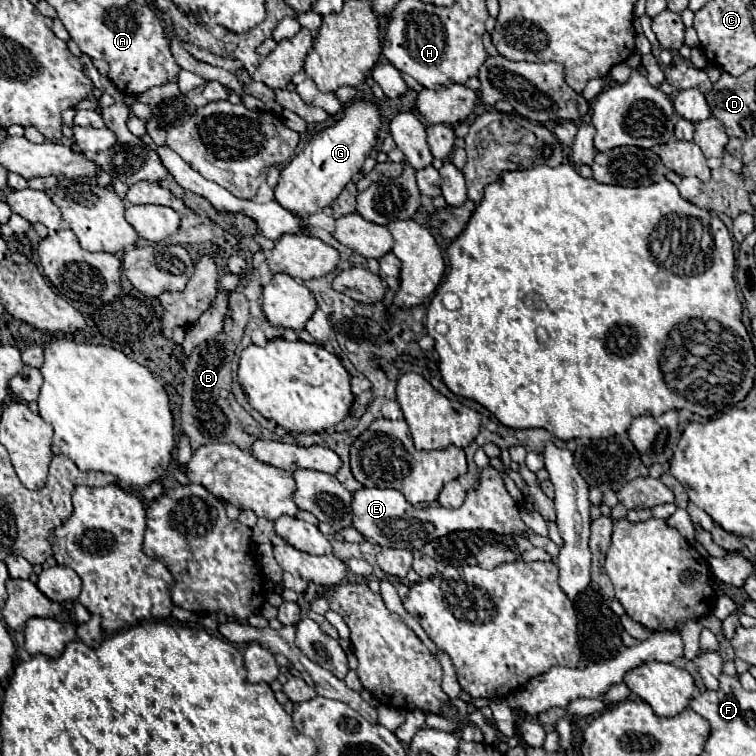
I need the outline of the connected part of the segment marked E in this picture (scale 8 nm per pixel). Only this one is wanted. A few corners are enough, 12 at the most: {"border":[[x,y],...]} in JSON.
{"border":[[499,471],[457,509],[413,507],[397,489],[353,493],[351,525],[385,547],[451,531],[527,533]]}

